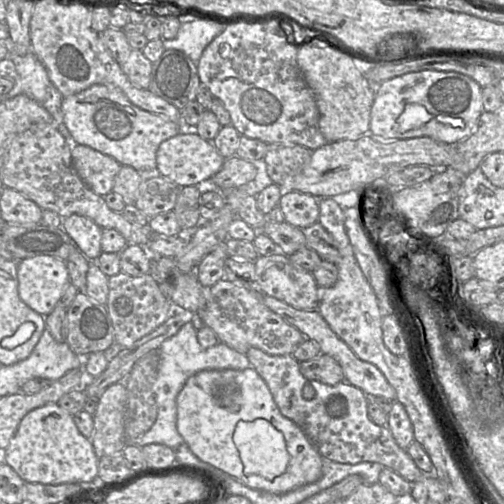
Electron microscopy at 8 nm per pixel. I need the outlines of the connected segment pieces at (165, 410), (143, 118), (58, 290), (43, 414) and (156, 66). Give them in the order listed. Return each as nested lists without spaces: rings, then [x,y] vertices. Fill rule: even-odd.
[[[190,322],[185,323],[181,329],[171,338],[165,340],[159,347],[160,361],[158,366],[157,378],[153,384],[153,392],[155,395],[155,400],[157,404],[157,418],[153,426],[139,438],[132,440],[129,443],[133,443],[138,447],[142,448],[148,444],[161,444],[170,447],[173,450],[176,450],[184,443],[182,436],[177,431],[177,404],[176,399],[179,392],[184,387],[186,381],[196,373],[203,370],[245,370],[251,367],[251,364],[245,354],[239,353],[236,350],[230,348],[224,343],[219,342],[217,345],[204,348],[202,347],[197,340],[197,330]]]
[[[104,84],[92,85],[63,98],[61,112],[62,121],[76,144],[97,150],[142,174],[156,172],[159,145],[186,128],[182,122],[172,122],[135,106],[122,91]]]
[[[47,255],[18,261],[17,277],[21,300],[45,317],[53,311],[70,283],[66,262]]]
[[[48,403],[28,412],[5,449],[6,464],[25,482],[31,483],[91,482],[97,477],[98,461],[91,440],[80,433],[73,415],[57,403]]]
[[[167,49],[152,63],[148,89],[180,111],[196,99],[200,85],[196,63],[182,51]]]

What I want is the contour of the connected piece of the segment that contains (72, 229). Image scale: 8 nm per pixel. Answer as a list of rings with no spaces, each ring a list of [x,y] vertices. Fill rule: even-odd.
[[[73,214],[63,218],[61,227],[88,260],[96,260],[102,253],[102,228],[91,219]]]

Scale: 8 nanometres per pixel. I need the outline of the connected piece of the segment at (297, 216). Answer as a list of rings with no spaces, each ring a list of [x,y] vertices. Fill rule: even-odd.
[[[284,191],[278,207],[282,210],[285,222],[304,229],[318,222],[319,199],[300,191]]]

